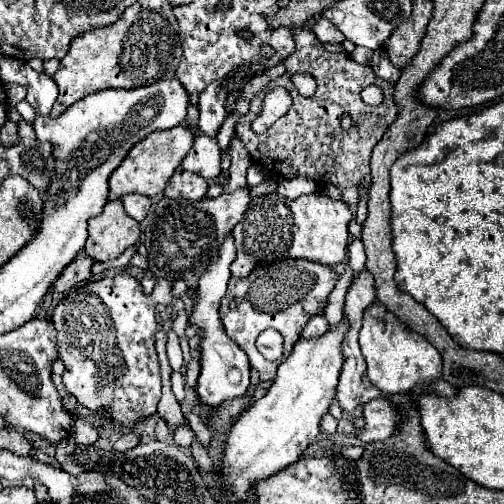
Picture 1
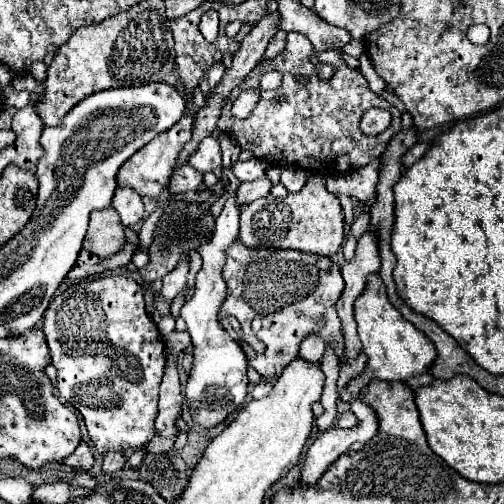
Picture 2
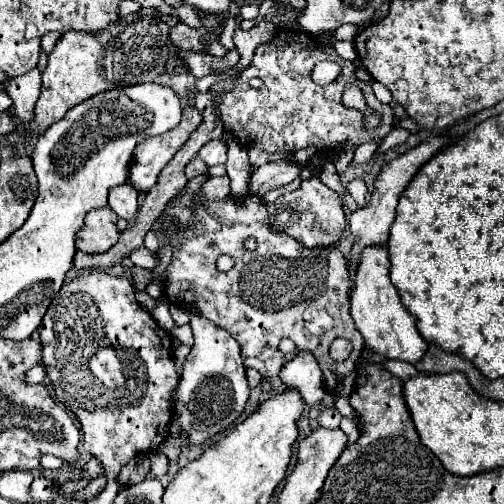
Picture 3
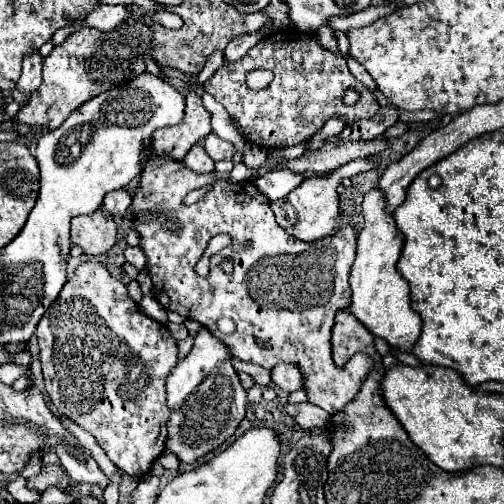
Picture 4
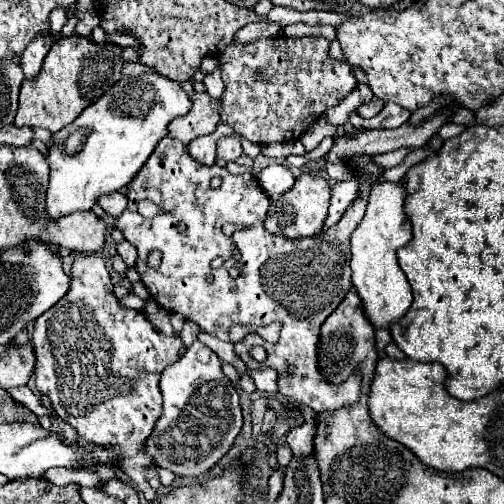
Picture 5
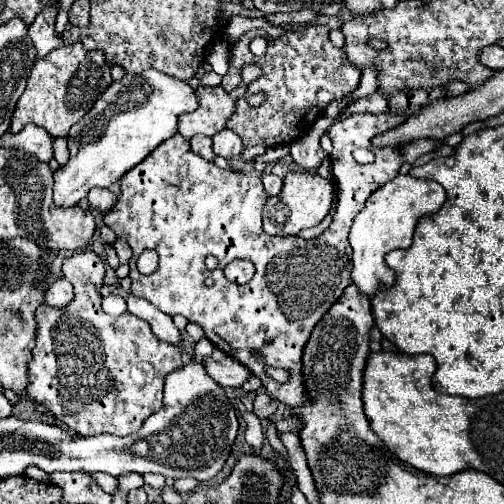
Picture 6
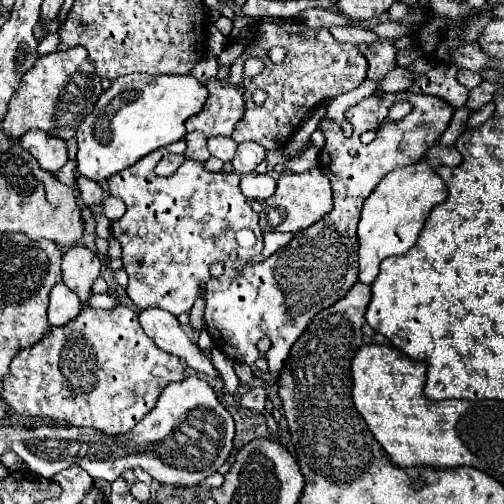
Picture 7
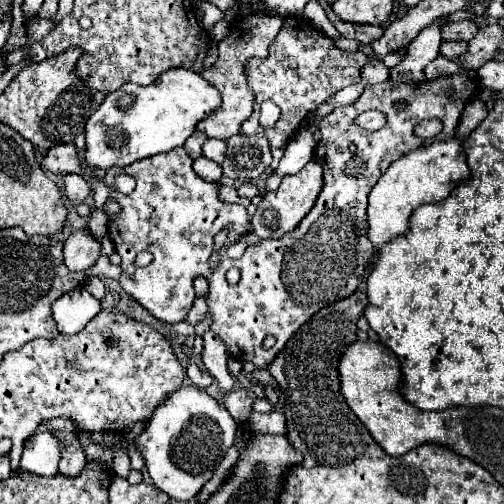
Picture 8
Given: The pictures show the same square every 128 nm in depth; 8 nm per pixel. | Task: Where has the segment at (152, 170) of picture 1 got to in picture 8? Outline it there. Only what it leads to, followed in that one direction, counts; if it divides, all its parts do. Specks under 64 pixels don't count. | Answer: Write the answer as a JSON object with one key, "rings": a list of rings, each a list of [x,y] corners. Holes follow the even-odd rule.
{"rings":[[[246,16],[240,22],[234,22],[238,26],[232,26],[230,34],[218,44],[220,56],[218,60],[200,72],[200,76],[204,80],[208,80],[222,98],[222,106],[218,110],[214,110],[208,118],[200,120],[196,130],[204,132],[208,138],[222,138],[222,140],[230,140],[230,136],[240,132],[240,124],[252,114],[252,104],[254,104],[254,92],[248,88],[246,84],[246,76],[244,76],[244,64],[248,58],[252,56],[260,56],[266,54],[274,36],[278,34],[282,20],[276,16]]]}

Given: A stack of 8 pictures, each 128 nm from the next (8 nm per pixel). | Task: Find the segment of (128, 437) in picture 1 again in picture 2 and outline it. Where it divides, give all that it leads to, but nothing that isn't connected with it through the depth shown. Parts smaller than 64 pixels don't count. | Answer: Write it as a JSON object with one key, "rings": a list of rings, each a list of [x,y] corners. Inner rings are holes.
{"rings":[[[110,452],[104,456],[104,462],[102,462],[102,470],[104,472],[116,472],[120,468],[124,468],[126,464],[126,458],[124,458],[124,452]]]}

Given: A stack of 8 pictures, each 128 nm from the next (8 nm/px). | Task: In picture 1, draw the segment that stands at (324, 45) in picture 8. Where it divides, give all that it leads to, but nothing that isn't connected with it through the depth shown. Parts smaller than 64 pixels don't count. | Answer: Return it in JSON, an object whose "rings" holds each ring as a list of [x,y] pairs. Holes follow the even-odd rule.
{"rings":[[[304,28],[296,30],[296,50],[292,52],[292,56],[288,56],[288,60],[284,60],[284,66],[286,66],[286,72],[274,82],[270,82],[260,94],[254,96],[254,100],[250,102],[250,112],[244,118],[240,118],[240,122],[236,124],[236,132],[240,140],[250,152],[252,162],[264,166],[268,172],[288,180],[296,176],[304,176],[314,180],[318,186],[334,186],[342,192],[340,202],[348,206],[358,204],[362,192],[368,190],[370,186],[368,176],[370,176],[372,148],[378,144],[386,126],[392,124],[398,112],[392,98],[394,82],[378,78],[372,66],[356,64],[346,52],[334,54],[324,50],[318,38]],[[294,74],[310,74],[316,80],[316,94],[310,98],[304,98],[302,94],[298,94],[292,82]],[[370,84],[378,84],[384,90],[382,106],[370,108],[362,102],[360,92]],[[278,86],[290,92],[292,96],[290,110],[284,116],[280,116],[264,134],[252,132],[250,124],[262,112],[260,102],[270,90]],[[342,116],[352,116],[358,122],[358,126],[352,130],[342,130],[340,128]]]}

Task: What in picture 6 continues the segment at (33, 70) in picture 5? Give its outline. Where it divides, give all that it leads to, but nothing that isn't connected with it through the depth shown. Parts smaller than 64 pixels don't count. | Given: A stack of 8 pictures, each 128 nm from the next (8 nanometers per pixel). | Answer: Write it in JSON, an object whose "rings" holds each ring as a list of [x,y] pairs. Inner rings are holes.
{"rings":[[[58,6],[56,8],[44,8],[40,16],[36,16],[34,24],[28,28],[28,34],[32,38],[32,44],[36,48],[36,58],[44,58],[48,52],[64,46],[62,34],[54,30]]]}

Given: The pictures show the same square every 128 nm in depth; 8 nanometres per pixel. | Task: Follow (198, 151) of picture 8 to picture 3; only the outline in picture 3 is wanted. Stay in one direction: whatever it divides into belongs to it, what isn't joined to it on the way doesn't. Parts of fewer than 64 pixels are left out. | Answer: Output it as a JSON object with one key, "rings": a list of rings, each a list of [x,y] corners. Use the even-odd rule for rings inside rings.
{"rings":[[[194,158],[188,166],[186,166],[186,178],[188,180],[192,180],[192,178],[196,178],[196,176],[200,176],[200,174],[206,174],[208,172],[208,166],[200,160],[200,158]]]}

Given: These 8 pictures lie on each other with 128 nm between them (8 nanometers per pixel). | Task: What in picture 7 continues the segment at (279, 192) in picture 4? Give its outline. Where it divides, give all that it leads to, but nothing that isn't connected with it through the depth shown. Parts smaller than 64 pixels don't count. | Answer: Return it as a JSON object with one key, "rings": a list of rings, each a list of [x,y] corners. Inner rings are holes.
{"rings":[[[244,174],[242,192],[248,198],[268,198],[276,190],[276,180],[268,174]]]}

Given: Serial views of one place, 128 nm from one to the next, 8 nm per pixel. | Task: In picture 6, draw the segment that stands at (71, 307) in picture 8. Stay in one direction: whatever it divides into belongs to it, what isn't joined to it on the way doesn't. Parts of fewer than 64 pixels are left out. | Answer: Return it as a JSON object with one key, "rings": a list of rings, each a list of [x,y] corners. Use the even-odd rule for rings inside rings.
{"rings":[[[60,278],[56,282],[52,282],[46,290],[46,304],[48,306],[64,306],[72,300],[74,292],[72,292],[72,284],[66,278]],[[110,294],[104,298],[102,308],[104,308],[104,312],[108,312],[112,316],[120,316],[126,312],[126,298],[120,294]]]}

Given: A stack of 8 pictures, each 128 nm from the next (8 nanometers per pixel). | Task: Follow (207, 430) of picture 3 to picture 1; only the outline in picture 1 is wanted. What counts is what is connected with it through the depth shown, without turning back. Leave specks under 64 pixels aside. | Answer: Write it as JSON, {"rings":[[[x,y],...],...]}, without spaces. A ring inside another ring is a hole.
{"rings":[[[230,236],[230,240],[226,240],[224,246],[220,248],[218,262],[212,264],[202,274],[202,278],[198,280],[198,302],[196,302],[194,314],[190,318],[190,324],[202,328],[200,330],[200,334],[202,334],[200,366],[202,366],[202,370],[200,370],[196,392],[200,394],[200,400],[204,404],[208,404],[210,408],[214,408],[220,402],[226,402],[230,398],[238,398],[238,396],[246,394],[246,390],[250,386],[250,364],[248,364],[248,358],[240,350],[240,346],[226,336],[224,326],[222,326],[220,316],[218,316],[218,306],[220,306],[222,296],[226,294],[226,284],[230,280],[230,264],[232,264],[234,256],[236,256],[236,250],[234,250],[234,240]]]}

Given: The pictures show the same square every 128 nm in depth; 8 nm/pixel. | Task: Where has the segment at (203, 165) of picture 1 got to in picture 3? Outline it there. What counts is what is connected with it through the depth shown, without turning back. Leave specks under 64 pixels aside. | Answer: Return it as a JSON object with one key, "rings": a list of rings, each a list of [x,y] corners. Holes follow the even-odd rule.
{"rings":[[[210,140],[208,144],[202,146],[202,150],[198,152],[198,156],[200,156],[208,166],[224,164],[224,162],[226,162],[226,144],[224,144],[222,140]]]}

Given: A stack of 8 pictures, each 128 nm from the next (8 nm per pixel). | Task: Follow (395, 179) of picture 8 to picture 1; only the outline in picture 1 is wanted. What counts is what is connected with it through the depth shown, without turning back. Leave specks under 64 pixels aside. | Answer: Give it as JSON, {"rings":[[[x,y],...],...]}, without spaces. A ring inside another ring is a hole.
{"rings":[[[376,302],[364,312],[364,322],[360,330],[360,348],[366,358],[368,380],[380,388],[384,396],[410,394],[418,386],[430,386],[442,378],[442,356],[440,352],[418,332],[410,332],[392,314]]]}

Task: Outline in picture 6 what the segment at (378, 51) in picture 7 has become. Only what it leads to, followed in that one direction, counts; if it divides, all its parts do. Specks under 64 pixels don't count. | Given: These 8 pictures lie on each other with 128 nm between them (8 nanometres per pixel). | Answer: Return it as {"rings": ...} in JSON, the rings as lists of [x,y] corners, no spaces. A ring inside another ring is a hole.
{"rings":[[[362,72],[362,80],[360,80],[360,86],[350,94],[352,100],[358,100],[358,98],[364,98],[364,96],[370,96],[376,92],[376,74],[374,72]]]}

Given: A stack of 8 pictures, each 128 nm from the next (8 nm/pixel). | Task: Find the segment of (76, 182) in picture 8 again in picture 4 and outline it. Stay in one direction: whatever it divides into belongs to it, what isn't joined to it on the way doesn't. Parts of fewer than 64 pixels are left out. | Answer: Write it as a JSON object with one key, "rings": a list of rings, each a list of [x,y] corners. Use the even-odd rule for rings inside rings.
{"rings":[[[124,188],[122,190],[112,190],[104,196],[104,208],[112,216],[126,216],[130,204],[132,204],[132,196]]]}

